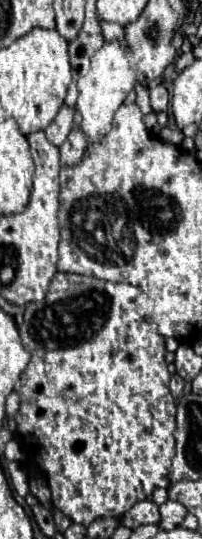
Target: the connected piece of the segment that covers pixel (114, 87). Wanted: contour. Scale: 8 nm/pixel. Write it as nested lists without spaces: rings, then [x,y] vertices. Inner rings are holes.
[[[106,43],[100,51],[96,51],[92,55],[90,71],[82,79],[78,79],[80,95],[78,95],[78,103],[76,103],[76,109],[82,113],[80,129],[86,135],[88,145],[94,145],[104,139],[104,135],[110,131],[114,113],[124,103],[124,99],[132,91],[132,87],[134,87],[134,77],[126,65],[124,49],[118,43]]]

